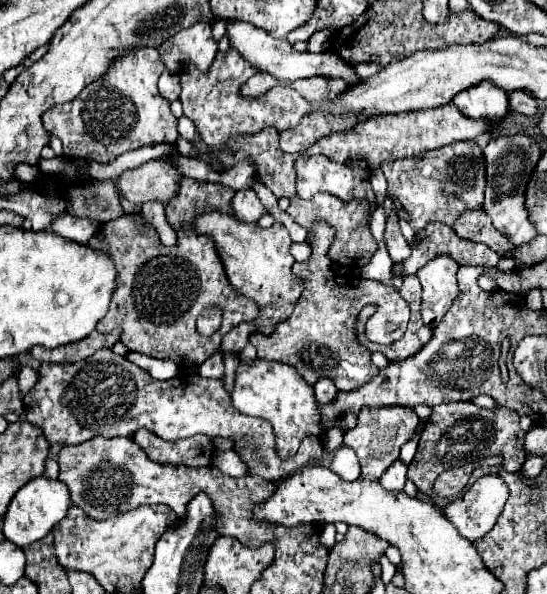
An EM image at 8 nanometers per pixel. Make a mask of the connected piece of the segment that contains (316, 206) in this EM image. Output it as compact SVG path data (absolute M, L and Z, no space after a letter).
M316 194L312 200L302 200L298 196L290 198L290 206L286 210L290 214L290 218L294 222L298 222L300 226L304 226L306 230L312 228L314 220L326 220L328 224L332 224L336 228L336 238L332 242L332 248L330 248L330 258L332 262L338 262L338 264L358 264L358 266L364 266L370 256L374 254L374 244L378 244L370 232L370 226L368 226L368 214L370 214L370 202L366 200L352 200L352 202L344 202L332 194Z

